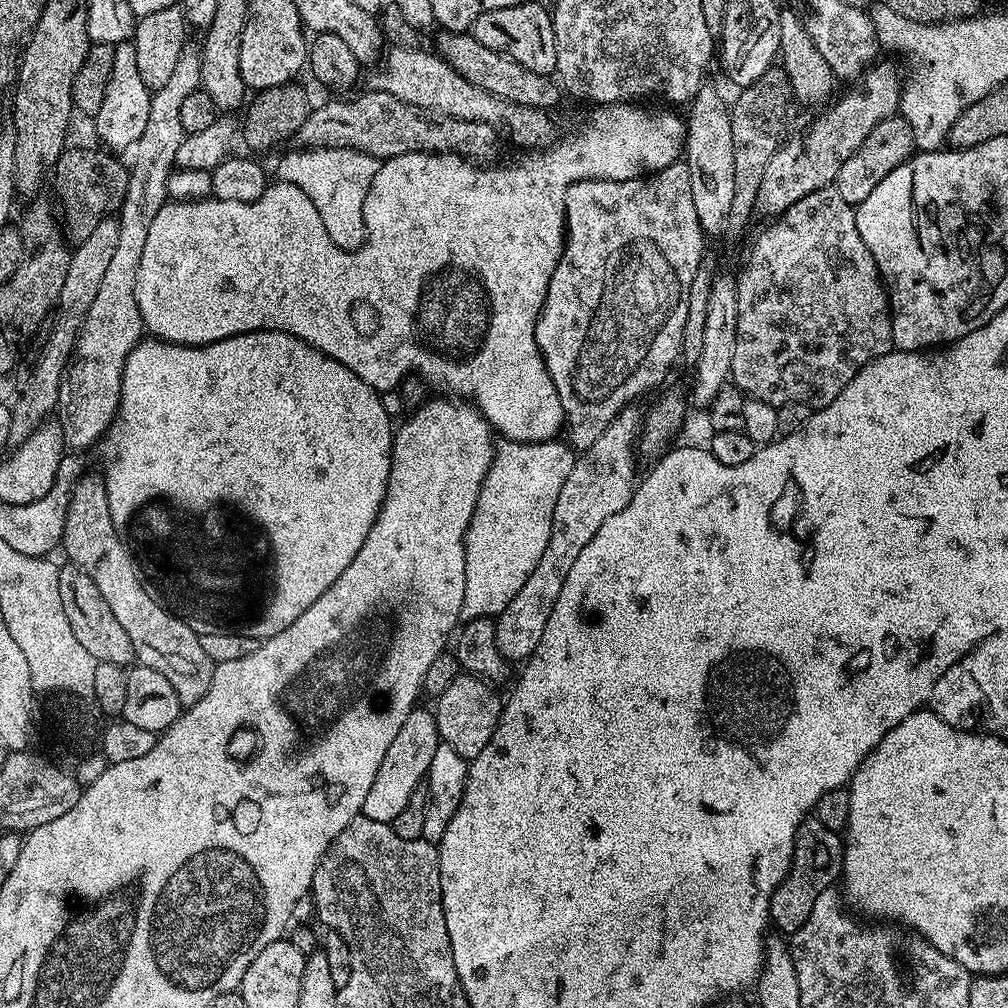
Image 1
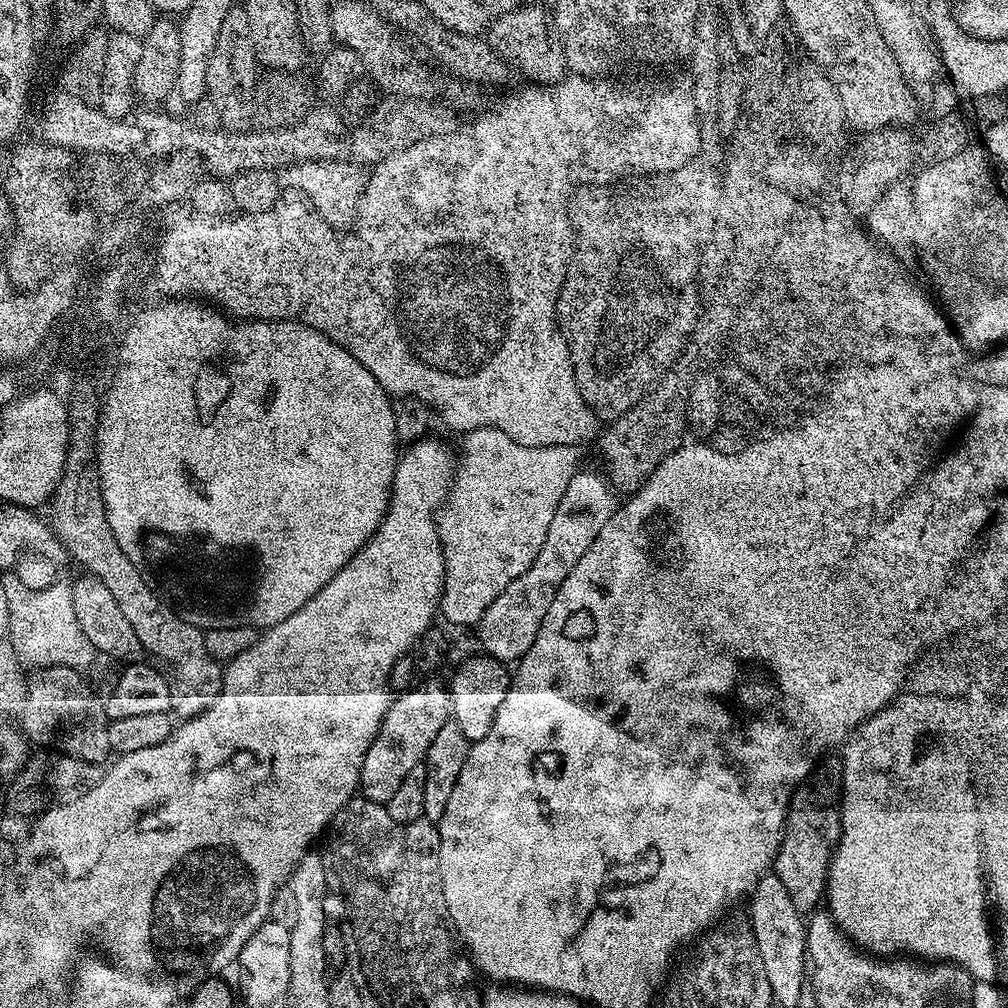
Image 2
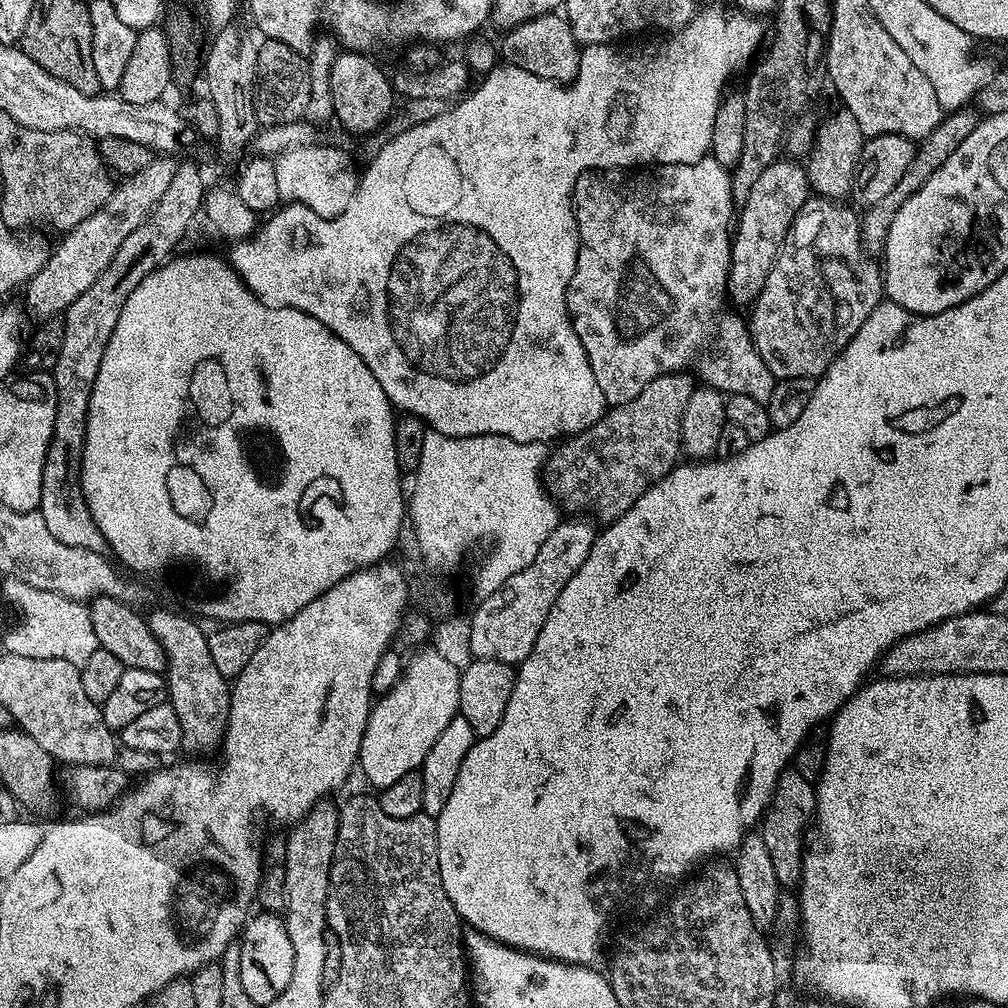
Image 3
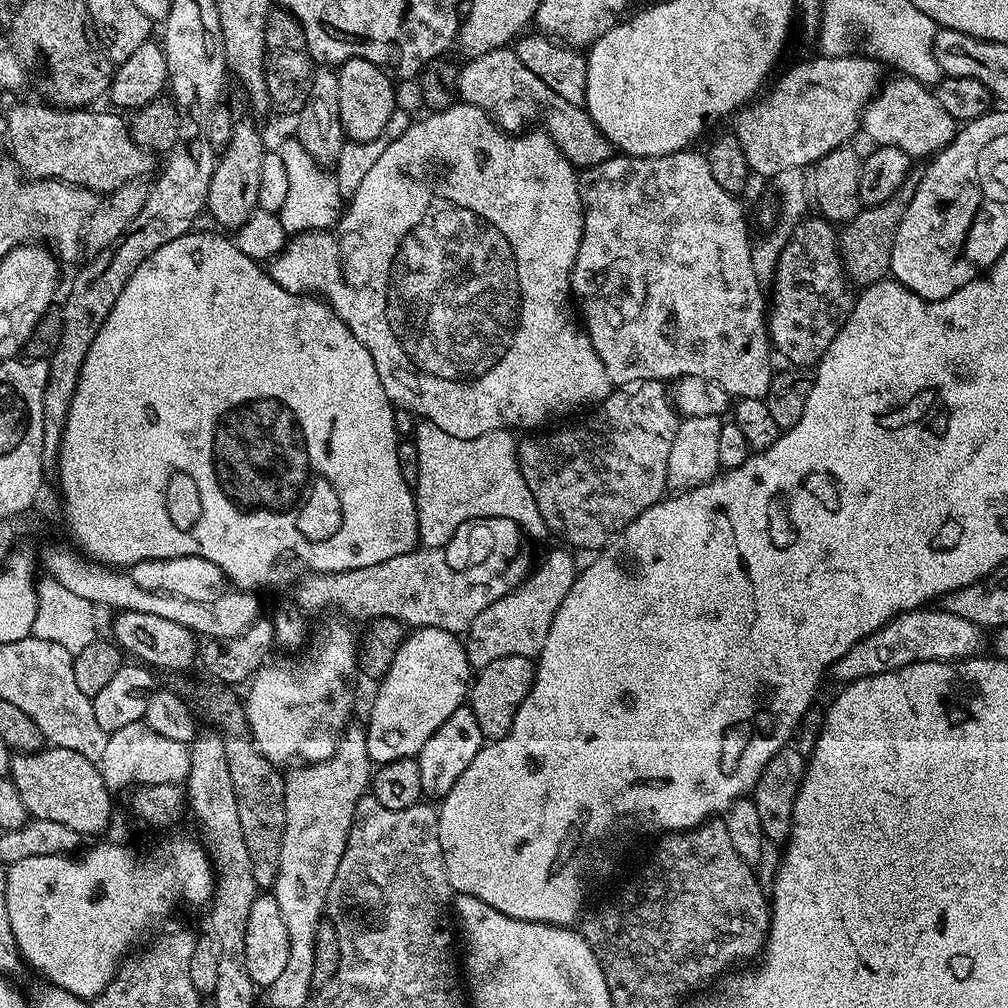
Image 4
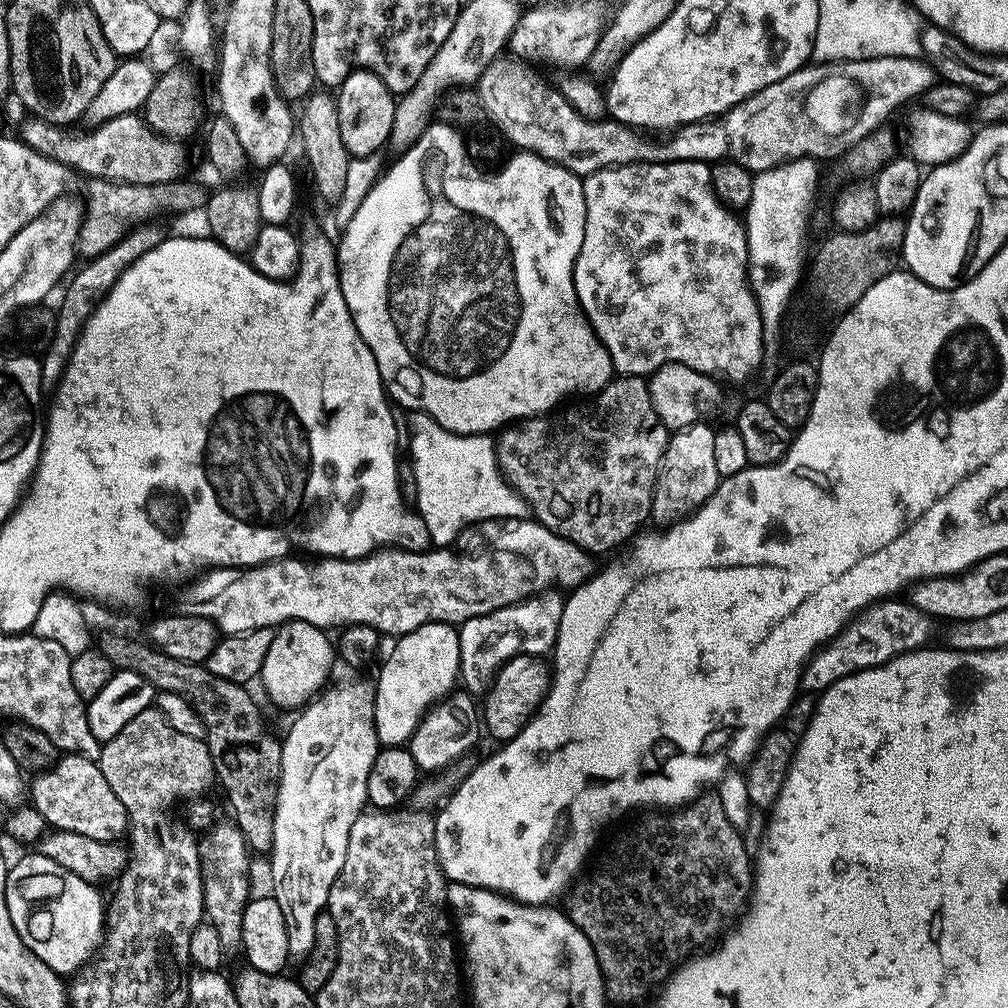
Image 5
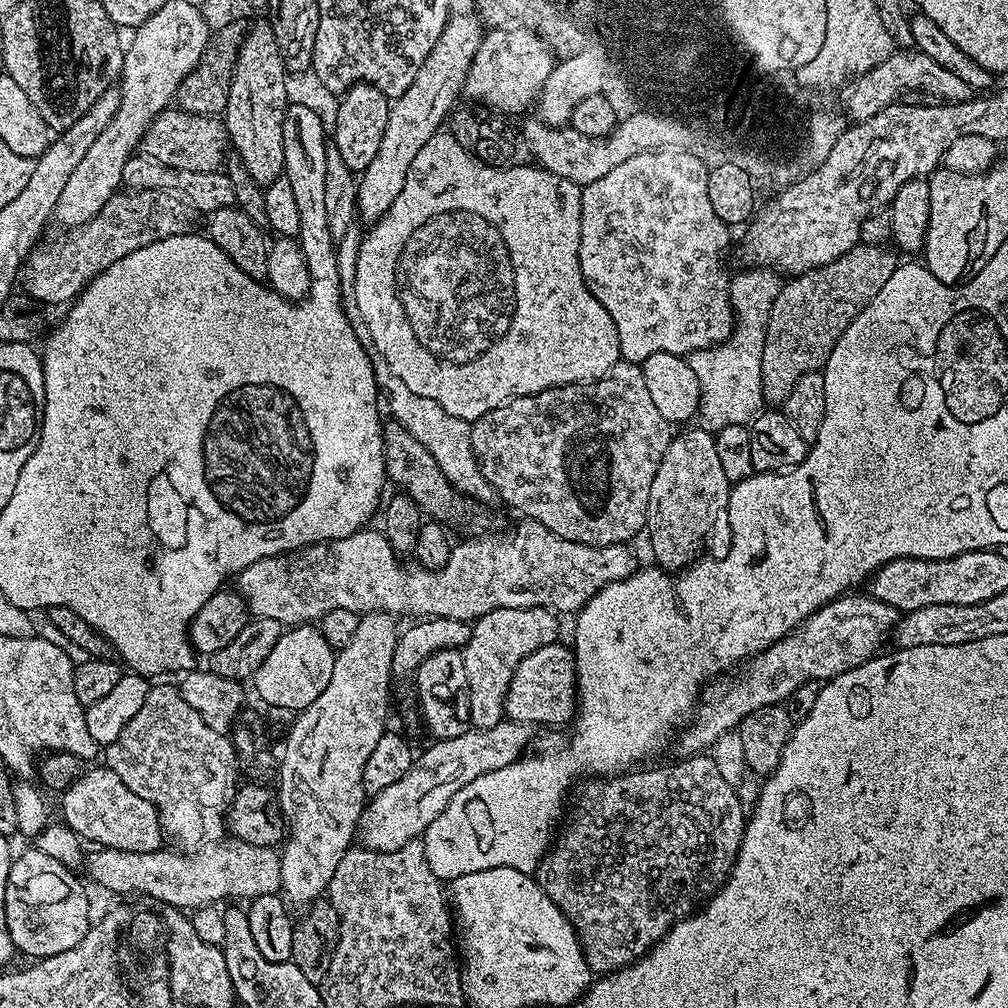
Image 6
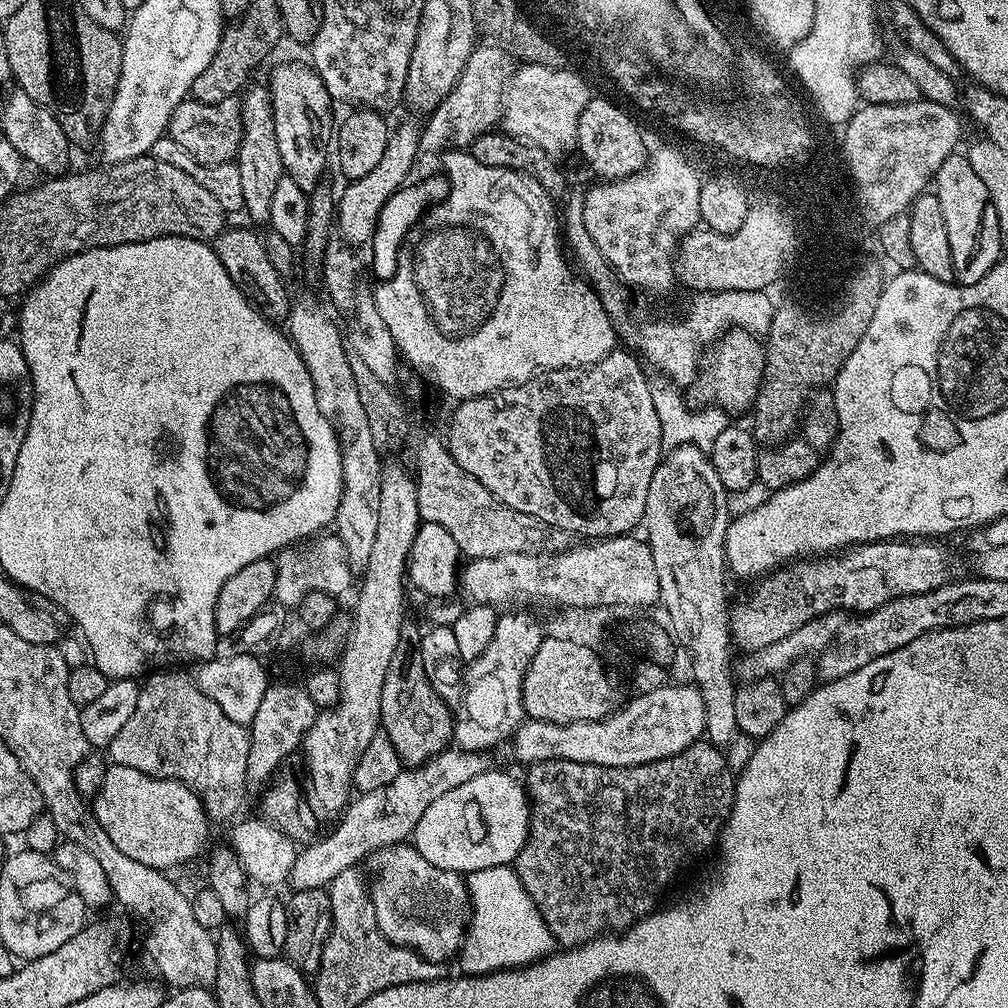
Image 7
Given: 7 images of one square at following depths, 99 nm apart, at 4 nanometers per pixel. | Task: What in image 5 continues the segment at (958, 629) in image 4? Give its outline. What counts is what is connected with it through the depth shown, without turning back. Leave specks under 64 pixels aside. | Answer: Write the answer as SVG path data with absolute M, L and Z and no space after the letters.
M889 598L869 604L863 611L856 613L823 648L813 652L811 660L804 665L804 673L800 676L801 689L808 694L819 694L834 682L838 682L850 674L877 668L888 660L893 660L896 656L901 656L907 652L915 652L917 648L925 647L929 643L928 635L932 632L933 621L925 612L915 608L907 599L900 599Z

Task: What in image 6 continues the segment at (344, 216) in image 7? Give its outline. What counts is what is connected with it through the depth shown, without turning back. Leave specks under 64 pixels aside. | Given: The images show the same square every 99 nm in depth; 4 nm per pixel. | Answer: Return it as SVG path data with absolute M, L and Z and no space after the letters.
M449 15L448 24L438 42L434 42L434 50L430 50L426 62L422 62L422 70L418 70L414 82L406 86L406 94L395 97L389 103L386 130L382 133L378 154L374 154L370 166L359 173L356 186L356 215L361 221L365 220L365 225L377 224L390 206L394 206L394 198L398 198L398 194L402 194L402 186L406 186L406 174L410 174L410 165L418 150L422 150L422 146L426 146L426 142L441 131L443 124L440 123L443 120L445 123L452 109L457 107L470 62L474 62L474 54L478 54L485 31L479 15Z

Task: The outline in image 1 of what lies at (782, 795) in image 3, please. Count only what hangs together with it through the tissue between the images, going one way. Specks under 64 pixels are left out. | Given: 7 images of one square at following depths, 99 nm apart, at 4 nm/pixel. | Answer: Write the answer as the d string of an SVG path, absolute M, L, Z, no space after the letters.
M814 818L805 820L796 831L790 870L772 895L771 923L775 927L777 924L785 934L797 932L802 922L810 918L810 910L814 906L814 901L818 899L818 894L833 887L841 879L843 870L844 840L841 833L831 832L826 826L822 826L822 822Z

